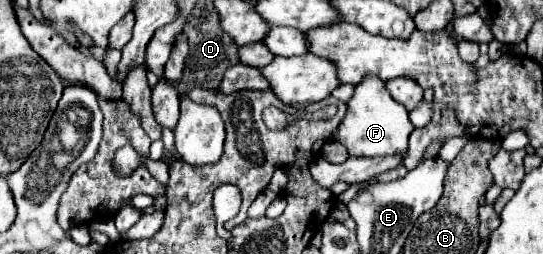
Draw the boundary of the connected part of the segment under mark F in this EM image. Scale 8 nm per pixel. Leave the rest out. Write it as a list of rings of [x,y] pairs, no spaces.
[[[365,77],[363,83],[355,87],[353,99],[347,103],[347,115],[339,123],[337,133],[333,135],[335,141],[347,147],[349,155],[353,157],[379,157],[379,155],[405,155],[409,135],[415,127],[409,121],[409,115],[405,107],[393,97],[389,97],[389,91],[385,83],[379,77]]]

